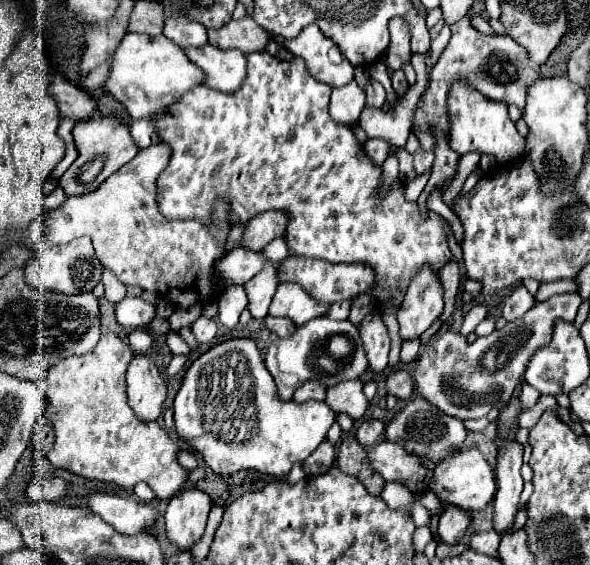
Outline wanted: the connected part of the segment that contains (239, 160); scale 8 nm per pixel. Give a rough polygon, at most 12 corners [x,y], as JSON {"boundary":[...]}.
{"boundary":[[305,61],[151,113],[165,219],[291,217],[291,257],[365,263],[399,307],[449,223],[381,193]]}

